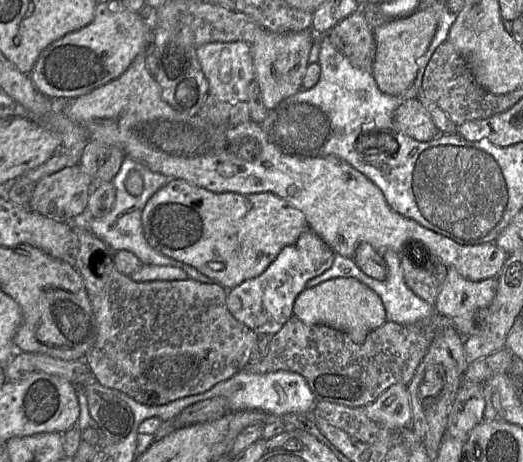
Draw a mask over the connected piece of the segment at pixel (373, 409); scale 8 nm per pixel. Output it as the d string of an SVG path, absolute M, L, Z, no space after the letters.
M392 385L364 409L368 418L387 428L410 428L412 411L407 385Z

